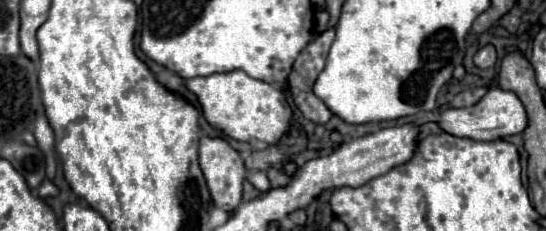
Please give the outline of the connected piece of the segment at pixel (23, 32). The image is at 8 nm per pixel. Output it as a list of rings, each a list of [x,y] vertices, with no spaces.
[[[20,17],[20,47],[22,53],[30,59],[38,59],[38,43],[36,43],[36,29],[44,23],[44,17]]]

